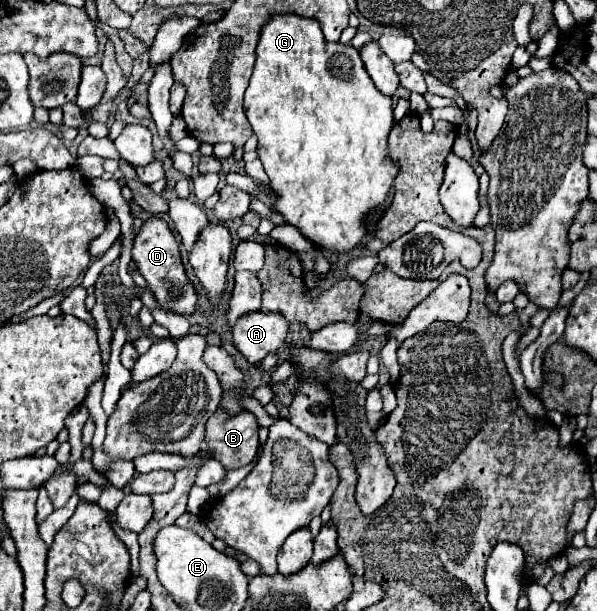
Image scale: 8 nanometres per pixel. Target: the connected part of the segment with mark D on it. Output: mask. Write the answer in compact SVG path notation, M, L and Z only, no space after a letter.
M153 216L141 226L139 234L135 236L135 244L133 244L133 262L137 264L141 276L147 280L147 286L151 288L157 304L163 310L173 312L173 314L181 314L181 316L191 316L197 310L199 294L185 274L179 246L177 246L165 220Z

